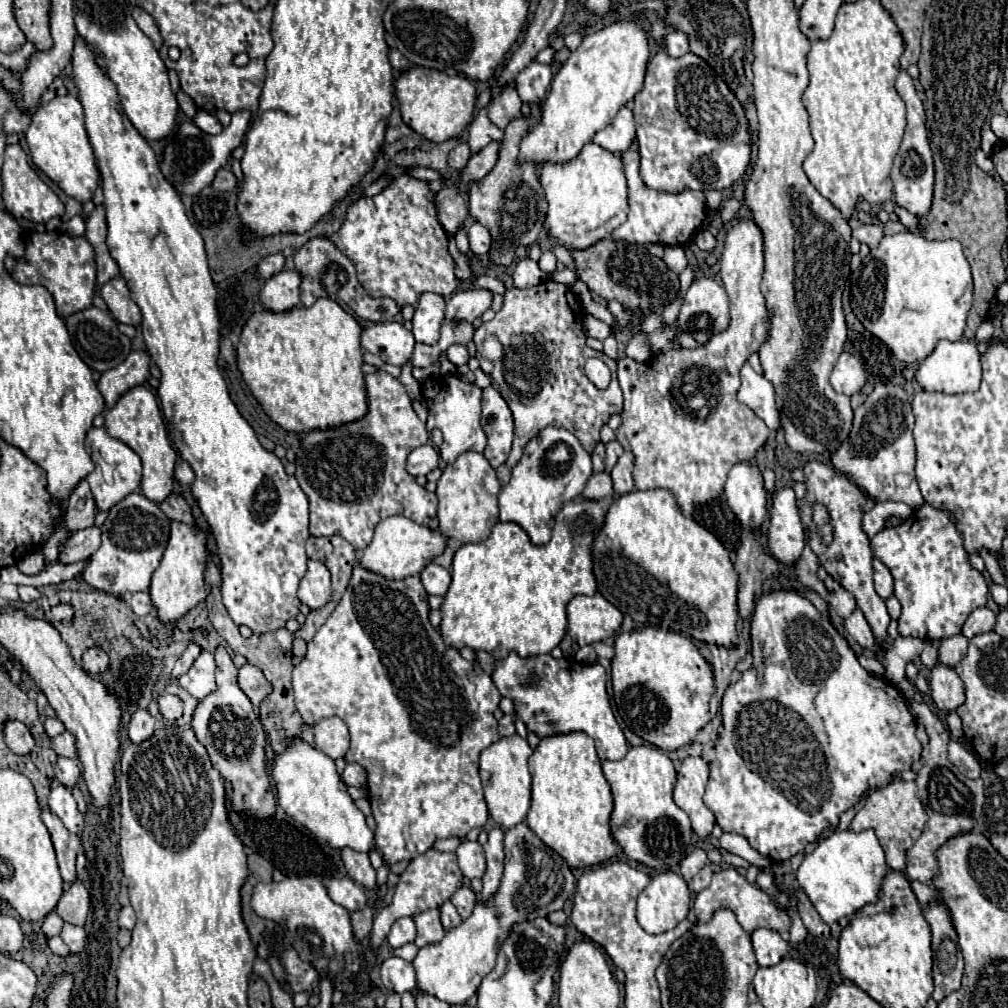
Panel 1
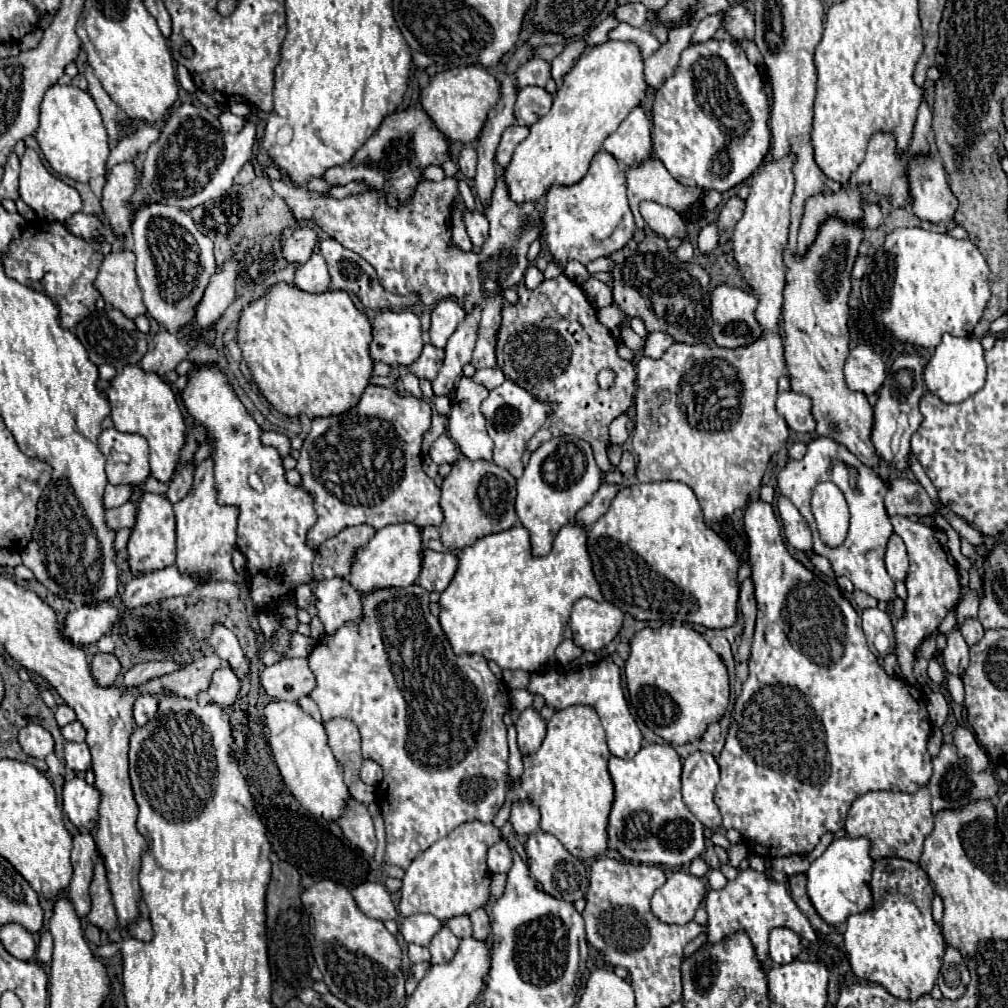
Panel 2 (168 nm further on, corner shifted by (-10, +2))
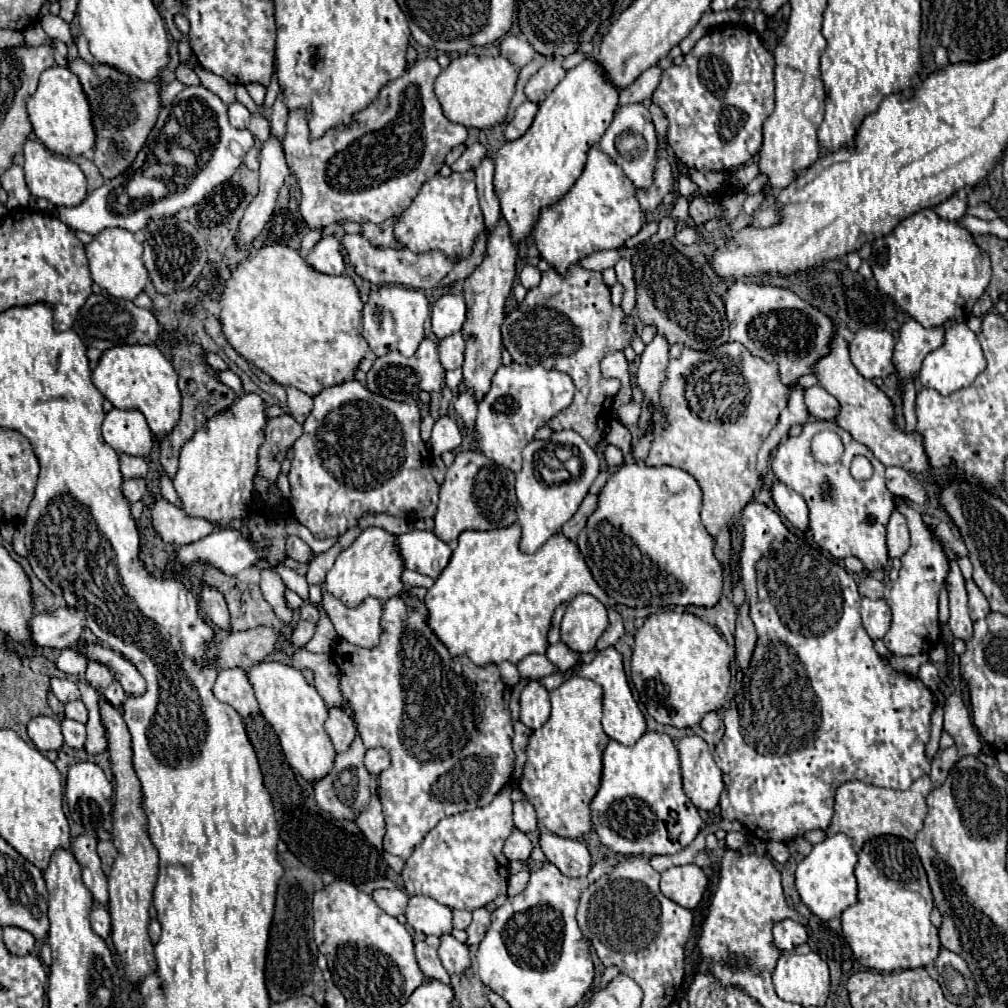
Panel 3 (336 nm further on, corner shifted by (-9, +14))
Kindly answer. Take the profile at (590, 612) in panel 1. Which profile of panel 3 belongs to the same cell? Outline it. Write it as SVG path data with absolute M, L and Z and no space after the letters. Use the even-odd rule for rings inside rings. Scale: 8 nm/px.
M582 593L568 603L568 609L560 625L560 639L570 651L592 651L606 627L606 607L596 597Z

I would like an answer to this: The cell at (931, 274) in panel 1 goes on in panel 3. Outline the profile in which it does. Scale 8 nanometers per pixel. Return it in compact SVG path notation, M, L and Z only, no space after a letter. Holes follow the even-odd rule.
M934 209L914 213L892 233L876 239L870 265L878 289L922 325L940 325L948 317L964 321L990 283L990 257L976 247L964 227L940 219Z

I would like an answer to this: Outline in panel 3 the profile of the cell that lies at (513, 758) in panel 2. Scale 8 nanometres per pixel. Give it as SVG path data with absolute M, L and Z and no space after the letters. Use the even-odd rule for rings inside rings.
M510 785L490 805L464 811L440 821L408 857L402 879L410 895L428 895L450 909L474 911L486 907L508 889L508 859L502 853L504 841L514 829Z

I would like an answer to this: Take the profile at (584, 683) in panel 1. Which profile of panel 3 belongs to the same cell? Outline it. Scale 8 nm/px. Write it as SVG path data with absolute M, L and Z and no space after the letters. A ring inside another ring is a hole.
M608 647L608 649L600 651L590 665L580 665L574 671L574 675L588 677L588 679L596 681L598 685L602 685L602 689L604 689L602 727L604 727L604 731L610 739L616 739L622 745L634 745L646 733L646 719L644 719L642 711L638 709L638 703L634 701L632 691L628 687L628 679L626 679L624 665L622 665L622 655L614 647Z

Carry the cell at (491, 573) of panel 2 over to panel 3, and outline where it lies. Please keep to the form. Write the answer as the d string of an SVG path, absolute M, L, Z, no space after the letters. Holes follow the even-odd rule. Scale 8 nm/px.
M514 523L504 529L492 531L464 531L458 537L458 545L450 557L450 563L440 573L436 583L428 589L424 597L426 605L426 621L434 635L444 643L452 657L466 655L474 665L500 665L502 661L518 663L526 655L532 653L546 653L548 649L548 629L554 615L554 609L564 603L572 601L578 593L590 593L604 605L608 605L608 595L596 585L592 573L584 565L580 551L576 549L574 541L564 541L564 537L554 535L550 537L542 549L532 555L526 555L518 549L520 541L520 527Z

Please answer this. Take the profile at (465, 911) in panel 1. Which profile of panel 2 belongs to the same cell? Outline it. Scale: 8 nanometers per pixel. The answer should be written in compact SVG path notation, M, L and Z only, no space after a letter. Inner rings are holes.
M483 907L475 909L471 915L471 921L473 921L473 935L477 939L487 939L491 935L491 923L489 923L489 917L487 917L487 911Z

